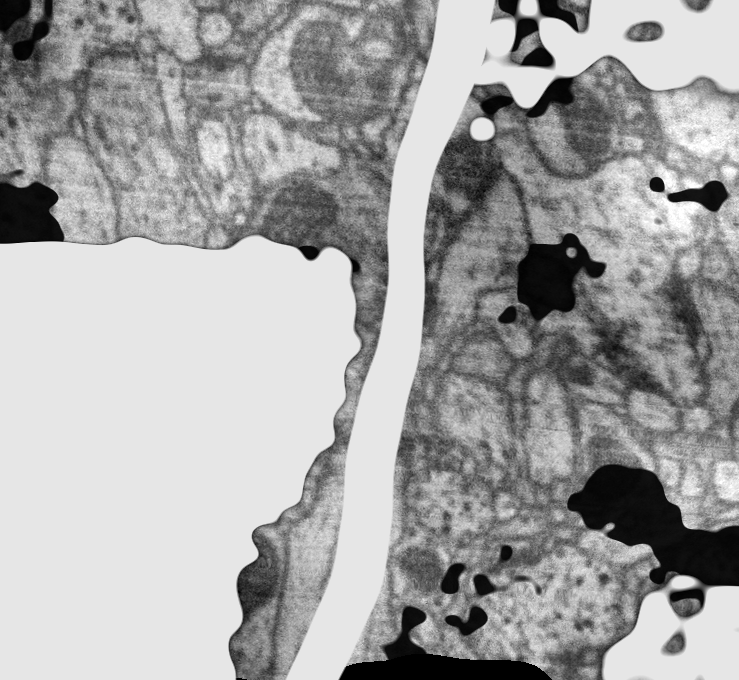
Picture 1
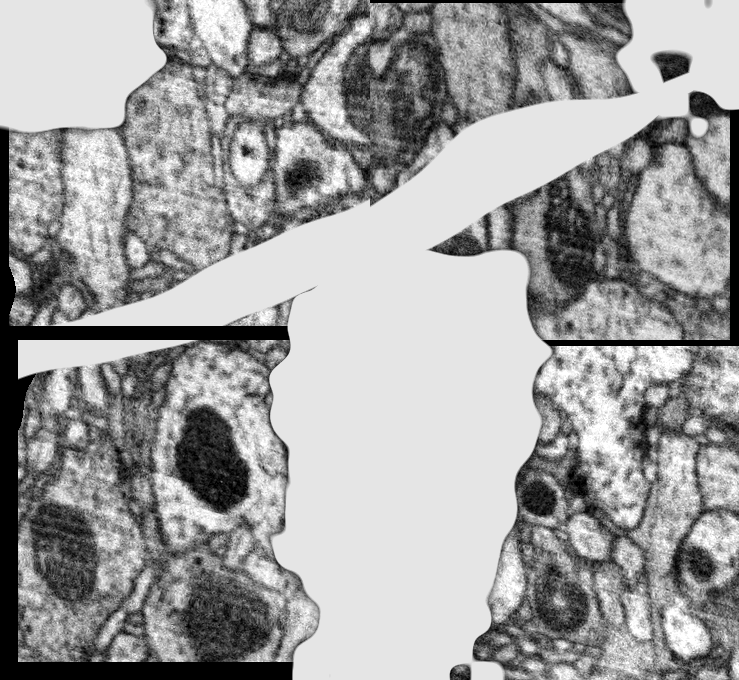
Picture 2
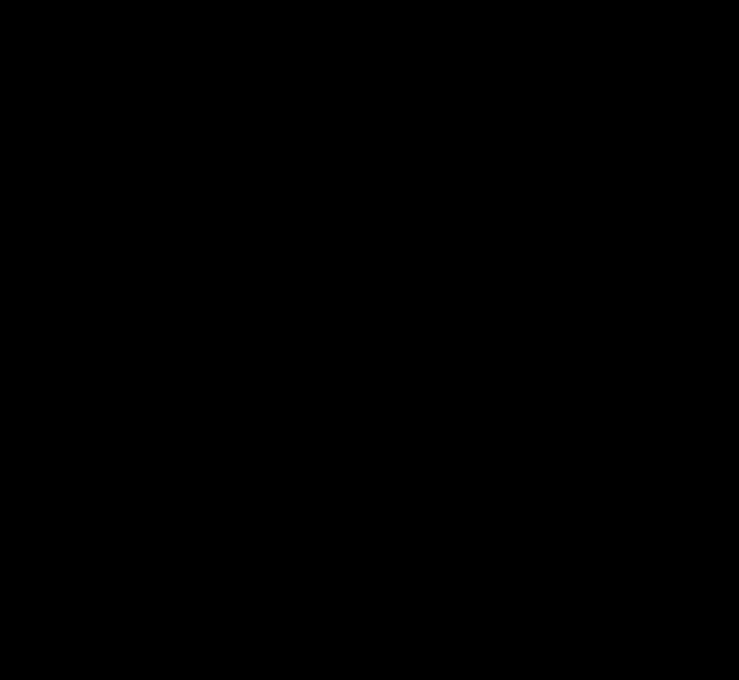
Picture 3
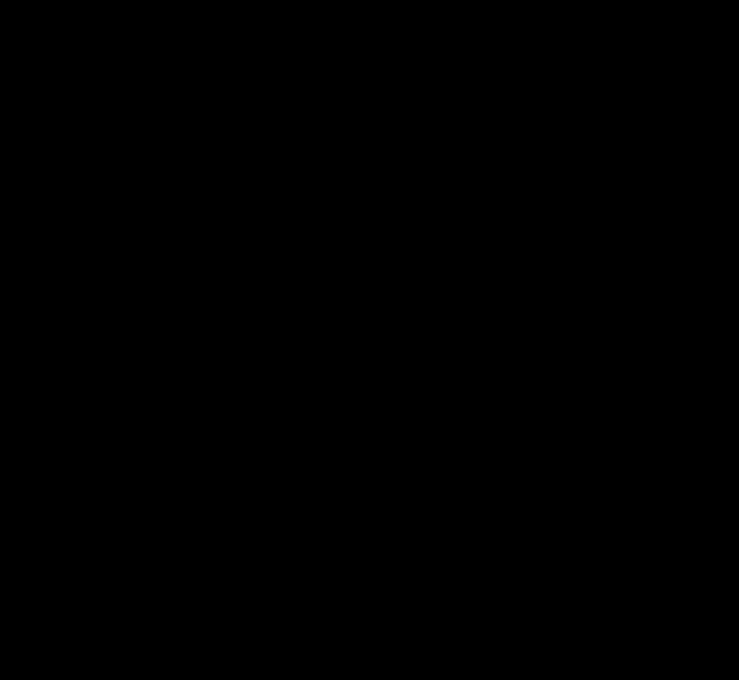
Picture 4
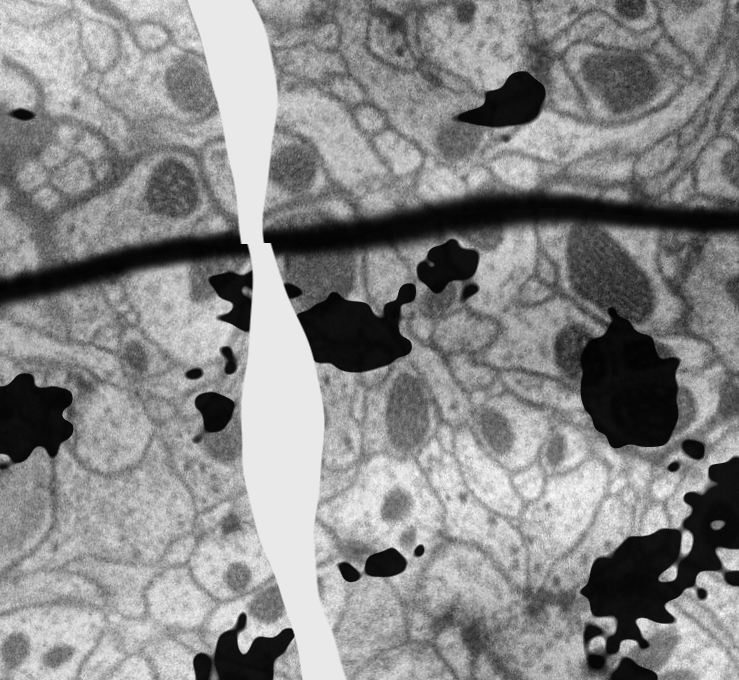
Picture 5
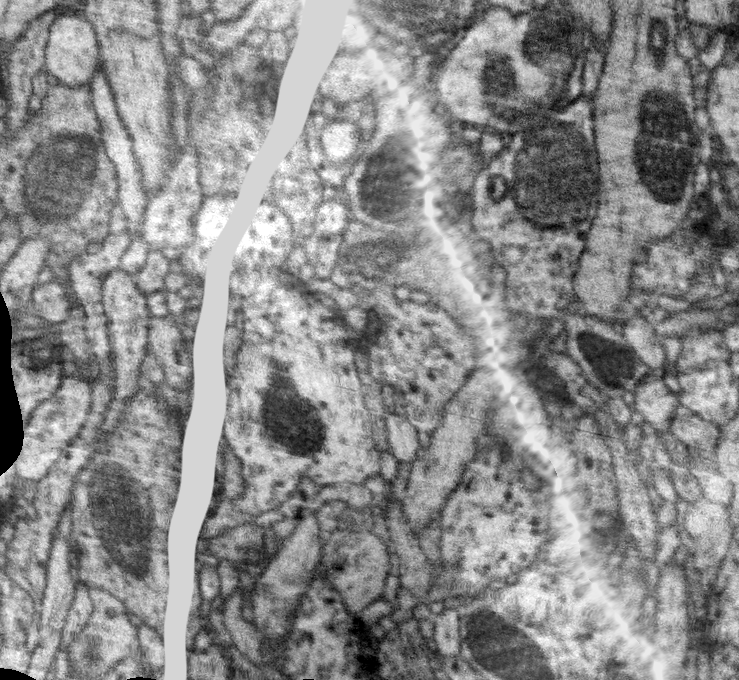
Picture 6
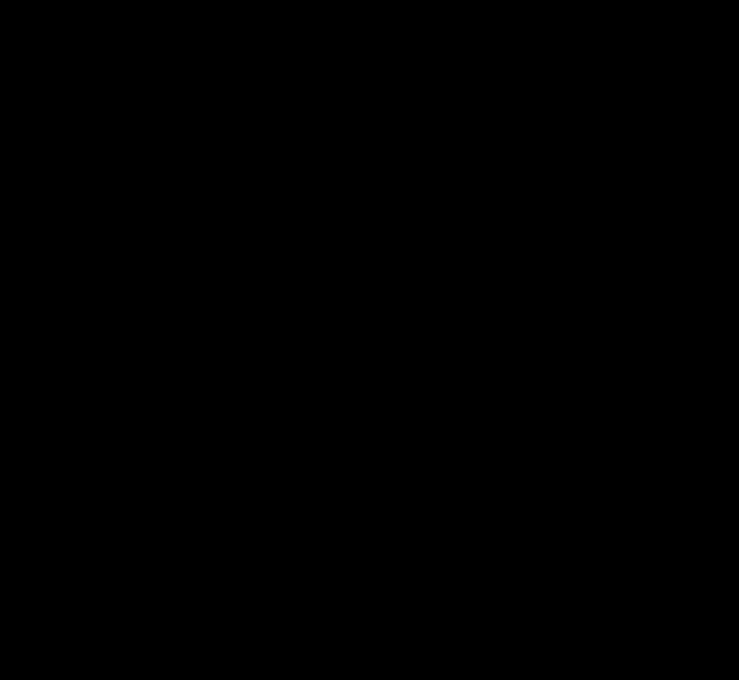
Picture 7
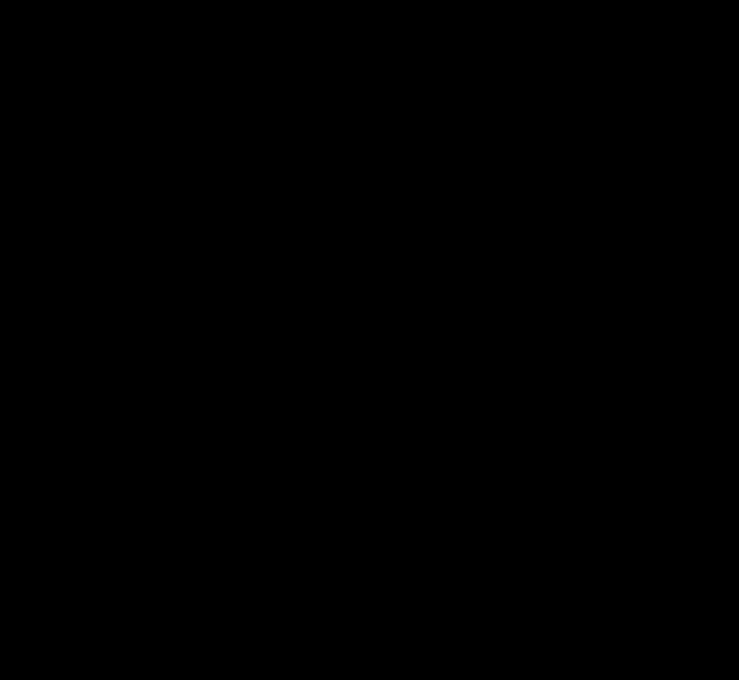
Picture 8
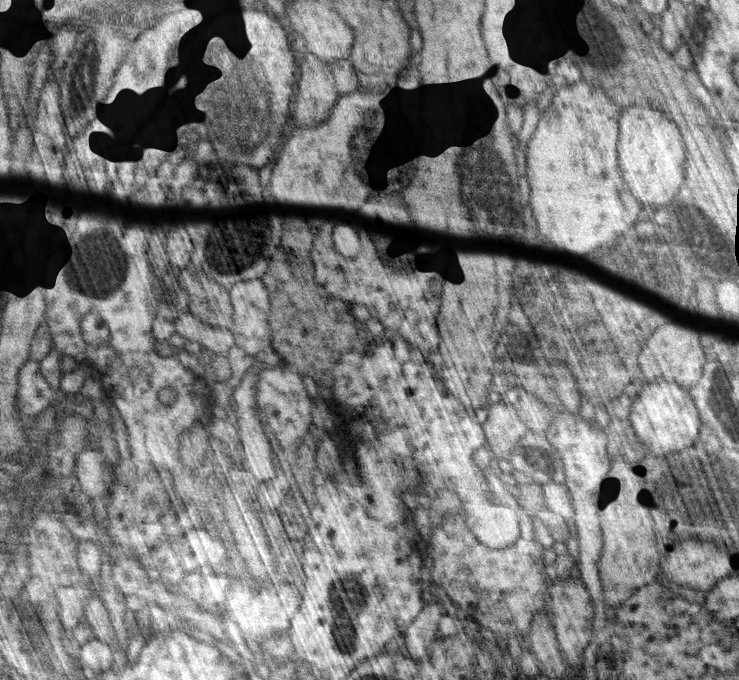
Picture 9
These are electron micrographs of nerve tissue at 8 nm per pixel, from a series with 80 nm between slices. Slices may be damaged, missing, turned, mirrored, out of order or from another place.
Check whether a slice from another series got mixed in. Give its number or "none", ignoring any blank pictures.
5

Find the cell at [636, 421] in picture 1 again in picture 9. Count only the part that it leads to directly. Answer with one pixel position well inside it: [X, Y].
[504, 429]

